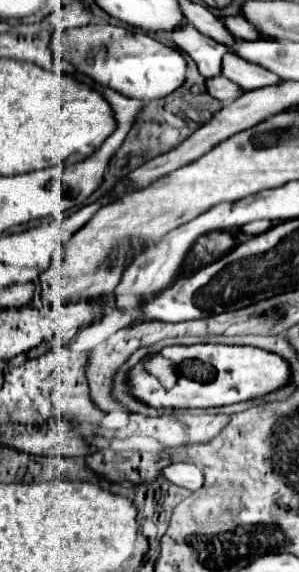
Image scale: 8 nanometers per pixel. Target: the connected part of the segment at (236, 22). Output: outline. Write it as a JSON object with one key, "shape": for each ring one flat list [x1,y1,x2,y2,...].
{"shape":[[226,17,224,19,224,25,240,39,248,39,248,41,254,41,254,39,266,39,262,37,260,29,256,29,250,21,246,21,244,17]]}

